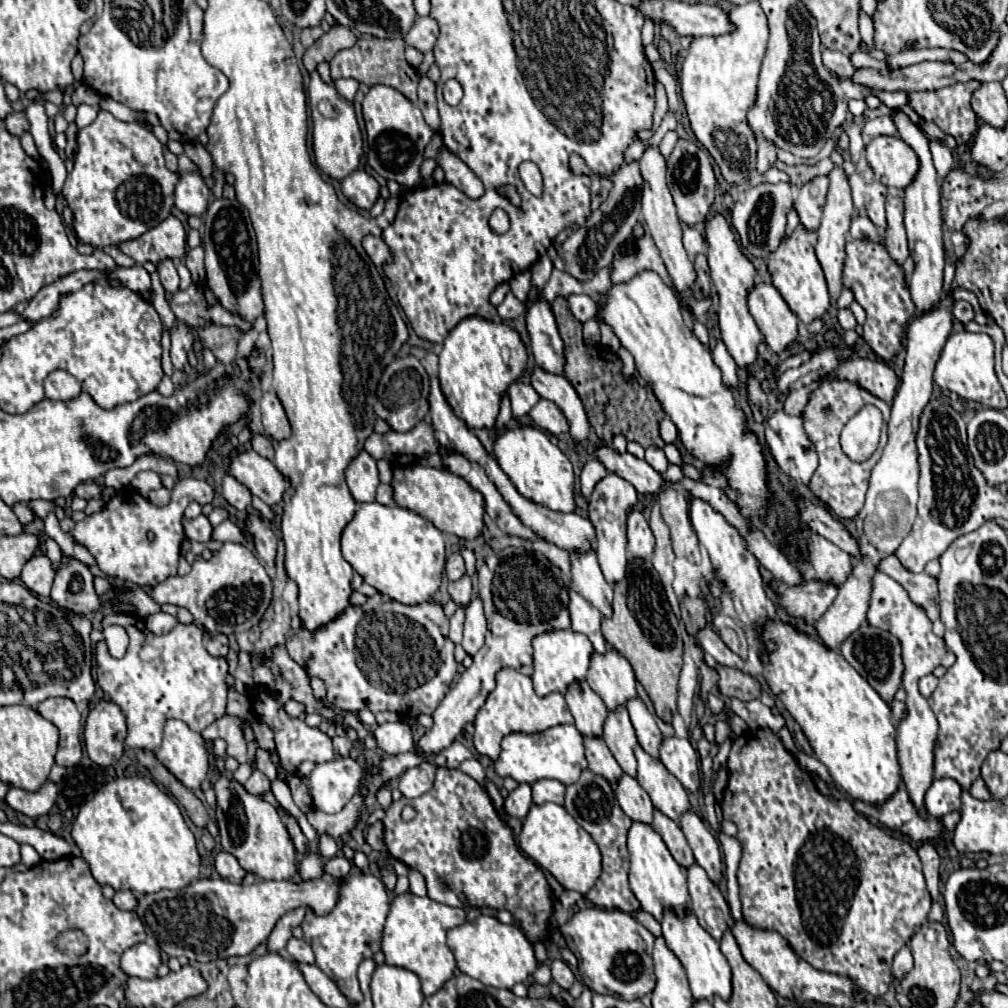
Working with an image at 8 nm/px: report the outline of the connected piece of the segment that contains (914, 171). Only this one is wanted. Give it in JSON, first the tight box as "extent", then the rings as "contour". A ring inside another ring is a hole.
{"extent":[866,137,920,191],"contour":[[[876,137],[866,145],[866,159],[876,179],[886,187],[904,191],[918,175],[920,161],[910,145],[900,137]]]}

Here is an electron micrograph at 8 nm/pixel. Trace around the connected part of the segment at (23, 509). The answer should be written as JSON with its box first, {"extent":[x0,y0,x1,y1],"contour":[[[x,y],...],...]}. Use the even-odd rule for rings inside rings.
{"extent":[12,501,36,527],"contour":[[[20,501],[20,503],[16,503],[14,507],[12,507],[12,511],[16,513],[16,517],[20,519],[20,523],[26,527],[26,525],[30,525],[34,519],[36,519],[36,515],[34,515],[34,511],[28,507],[28,501]]]}

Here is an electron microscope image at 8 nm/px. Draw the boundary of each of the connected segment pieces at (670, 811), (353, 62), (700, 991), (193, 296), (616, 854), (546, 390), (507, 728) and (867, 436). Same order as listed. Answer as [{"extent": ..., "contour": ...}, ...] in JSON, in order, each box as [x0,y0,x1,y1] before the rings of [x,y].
[{"extent":[636,745,692,823],"contour":[[[640,745],[636,747],[636,759],[640,787],[650,795],[658,811],[662,811],[672,821],[680,823],[680,817],[692,809],[682,783],[676,777],[672,777],[660,761],[652,761],[652,757],[648,757],[648,753],[644,753]]]},{"extent":[332,37,420,103],"contour":[[[362,37],[356,41],[352,49],[340,51],[332,63],[332,79],[356,79],[358,83],[364,83],[368,87],[374,85],[388,85],[398,89],[402,95],[406,95],[412,103],[416,103],[416,87],[420,81],[418,69],[408,65],[404,59],[404,41],[402,37],[390,37],[390,39],[380,39],[380,37]]]},{"extent":[662,909,732,1001],"contour":[[[666,909],[664,911],[664,921],[662,921],[662,935],[664,935],[666,947],[682,963],[682,967],[688,975],[688,981],[690,981],[692,995],[694,995],[696,1001],[712,1001],[714,997],[722,997],[724,1001],[730,999],[730,995],[732,995],[730,965],[728,965],[726,957],[722,955],[718,943],[698,925],[694,915],[688,915],[688,917],[680,919],[680,917],[676,917],[676,913]]]},{"extent":[170,283,250,331],"contour":[[[192,283],[186,291],[176,291],[170,299],[170,309],[190,327],[204,327],[204,325],[236,325],[242,331],[250,331],[248,321],[240,321],[240,317],[232,317],[232,313],[224,313],[220,305],[210,305],[204,297],[200,285]]]},{"extent":[564,769,640,913],"contour":[[[586,769],[580,775],[580,781],[576,781],[576,785],[566,787],[564,809],[576,819],[576,823],[580,827],[584,827],[592,835],[592,839],[596,841],[596,845],[600,847],[600,853],[602,853],[602,875],[598,877],[596,885],[590,889],[590,893],[586,897],[598,907],[616,907],[626,913],[636,911],[640,907],[640,903],[636,901],[634,893],[628,887],[628,865],[630,865],[628,857],[630,855],[628,855],[628,847],[626,847],[626,837],[628,837],[628,829],[630,829],[632,821],[620,809],[616,795],[614,795],[612,787],[608,785],[608,781],[604,781],[600,775]]]},{"extent":[530,367,590,445],"contour":[[[540,367],[534,369],[530,381],[542,399],[550,399],[564,413],[564,417],[568,419],[568,425],[570,425],[570,431],[568,431],[570,437],[576,443],[586,445],[590,439],[590,423],[588,423],[584,405],[582,405],[578,393],[574,391],[574,387],[570,385],[570,381],[562,375],[556,377],[556,375],[544,373]]]},{"extent":[474,669,572,761],"contour":[[[502,669],[496,677],[496,689],[488,695],[488,701],[480,709],[474,721],[474,747],[481,755],[495,761],[501,751],[502,739],[510,733],[540,733],[550,727],[572,723],[572,713],[564,701],[564,695],[552,693],[548,697],[538,697],[532,687],[532,679],[518,673],[516,669]]]},{"extent":[840,405,882,461],"contour":[[[866,405],[858,415],[848,421],[848,425],[840,433],[842,449],[852,461],[866,461],[878,447],[882,429],[882,413]]]}]

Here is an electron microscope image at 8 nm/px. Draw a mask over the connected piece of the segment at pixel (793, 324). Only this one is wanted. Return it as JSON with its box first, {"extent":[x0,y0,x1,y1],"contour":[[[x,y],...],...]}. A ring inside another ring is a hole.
{"extent":[748,283,800,353],"contour":[[[758,283],[748,295],[748,309],[774,353],[788,351],[800,341],[798,317],[776,287]]]}

